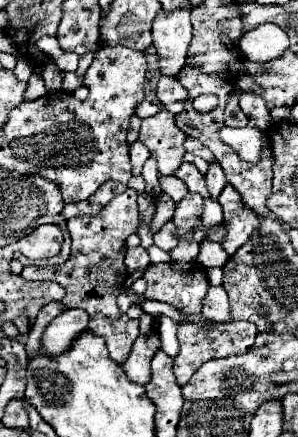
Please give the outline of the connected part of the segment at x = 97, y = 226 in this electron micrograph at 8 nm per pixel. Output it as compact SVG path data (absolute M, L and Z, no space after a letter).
M128 188L120 196L116 196L108 208L104 208L98 216L78 216L70 218L70 236L72 236L72 254L70 258L54 268L40 268L40 266L24 266L22 278L26 280L54 280L66 288L66 296L60 300L66 308L82 308L88 312L90 322L88 330L96 336L102 336L110 358L122 364L128 358L128 352L138 338L139 319L130 320L126 314L120 312L116 298L124 290L126 284L126 266L124 266L124 252L126 252L126 238L136 232L138 226L138 208L136 208L138 192Z

